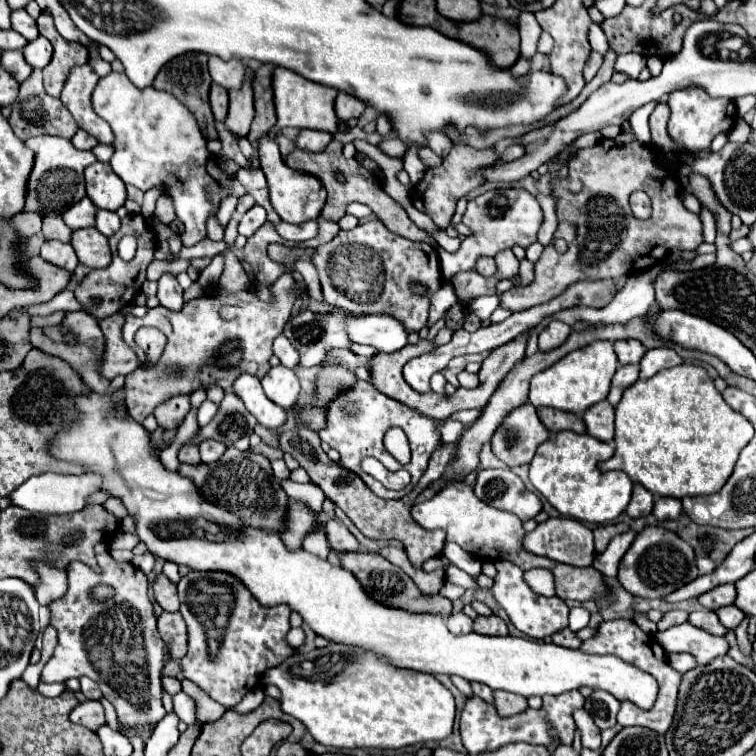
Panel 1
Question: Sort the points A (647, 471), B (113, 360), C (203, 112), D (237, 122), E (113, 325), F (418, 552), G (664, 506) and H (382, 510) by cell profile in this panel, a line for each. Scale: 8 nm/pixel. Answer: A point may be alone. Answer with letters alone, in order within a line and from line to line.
A
B E
C
D
F H
G

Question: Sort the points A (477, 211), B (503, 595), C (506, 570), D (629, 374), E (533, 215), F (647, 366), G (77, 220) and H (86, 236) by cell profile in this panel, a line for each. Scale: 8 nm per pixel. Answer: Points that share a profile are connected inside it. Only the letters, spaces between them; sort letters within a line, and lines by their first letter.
A E
B C
D
F
G
H

